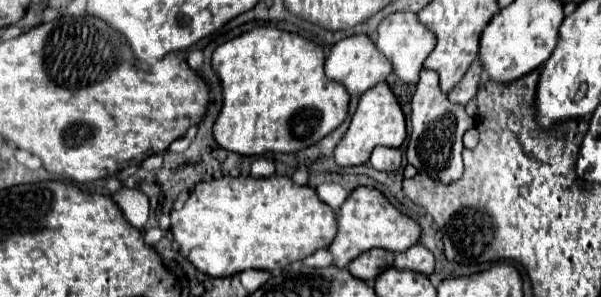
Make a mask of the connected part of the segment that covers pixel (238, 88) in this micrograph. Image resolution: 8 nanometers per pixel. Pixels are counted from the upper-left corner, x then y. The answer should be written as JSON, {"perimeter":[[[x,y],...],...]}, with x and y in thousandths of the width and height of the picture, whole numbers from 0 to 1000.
{"perimeter":[[[426,91],[403,111],[353,178],[353,232],[369,279],[369,367],[356,414],[356,468],[376,508],[396,522],[443,522],[443,515],[496,515],[552,448],[579,387],[579,313],[566,279],[552,279],[539,253],[536,158],[476,104],[453,91]]]}

